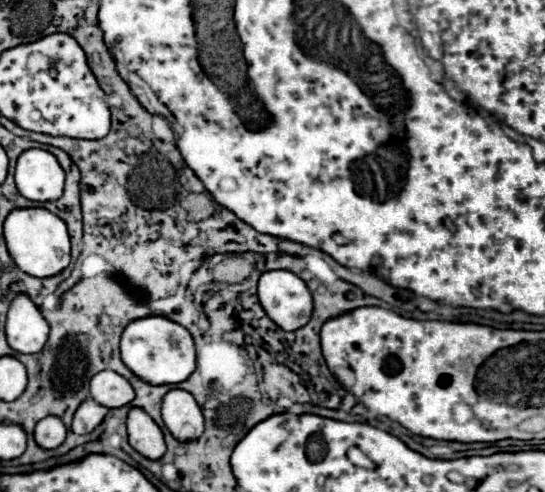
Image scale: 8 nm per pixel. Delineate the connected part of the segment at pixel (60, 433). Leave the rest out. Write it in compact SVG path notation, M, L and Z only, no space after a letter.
M42 418L42 422L38 422L36 430L34 430L34 438L38 442L38 446L42 448L56 448L64 442L66 438L66 426L62 422L62 418Z

